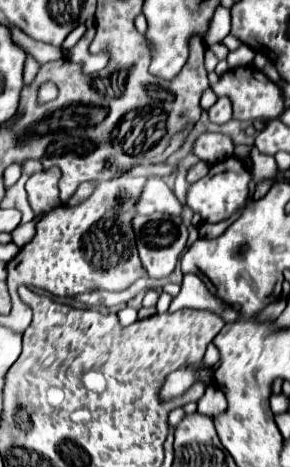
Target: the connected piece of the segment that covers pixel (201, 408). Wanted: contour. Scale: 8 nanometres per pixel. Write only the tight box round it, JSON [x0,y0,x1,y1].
[198,385,226,417]

